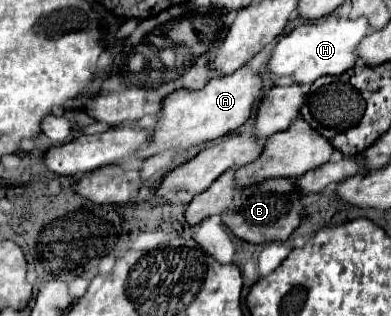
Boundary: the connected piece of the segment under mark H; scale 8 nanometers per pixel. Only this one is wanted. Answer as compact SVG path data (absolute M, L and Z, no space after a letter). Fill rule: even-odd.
M325 16L311 24L297 26L291 34L283 36L275 50L273 58L269 60L269 70L277 76L291 76L299 84L315 82L321 76L339 76L339 72L345 72L353 68L359 62L359 56L355 54L359 42L371 32L369 20L365 16L361 18L341 18L341 16Z

